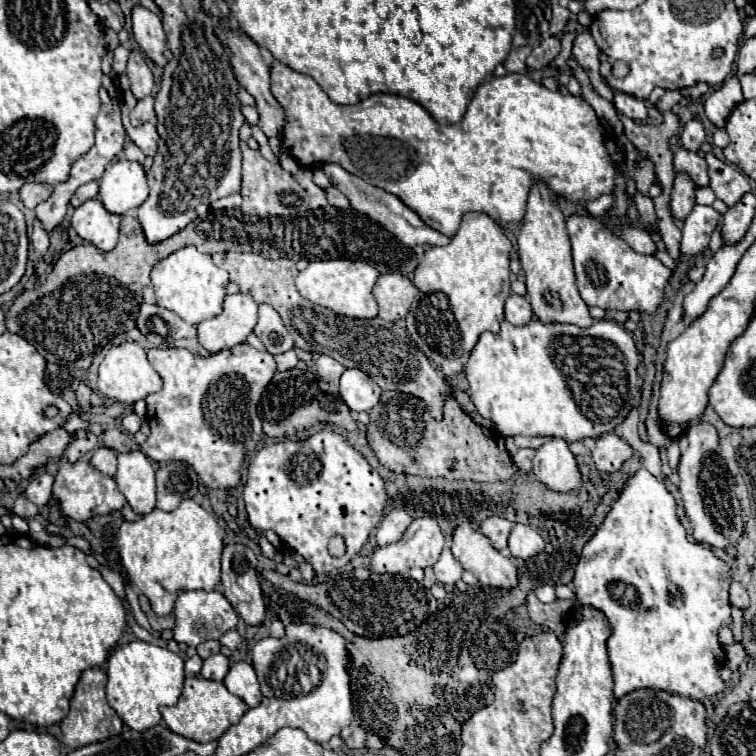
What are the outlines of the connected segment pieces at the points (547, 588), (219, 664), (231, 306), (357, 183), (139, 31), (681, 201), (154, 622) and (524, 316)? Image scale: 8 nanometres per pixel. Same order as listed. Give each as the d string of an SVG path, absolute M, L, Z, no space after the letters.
M550 584L536 586L536 588L534 588L534 594L538 596L540 602L554 602L554 600L556 600L556 596L554 596L554 586L550 586Z
M218 652L218 654L214 654L214 656L204 660L204 666L202 666L200 674L202 674L202 678L208 678L208 680L214 680L214 682L222 682L226 672L228 672L228 668L230 668L228 656Z
M232 294L224 300L220 316L198 324L198 342L208 352L232 348L246 342L246 336L258 322L258 304L250 294Z
M324 164L322 170L324 170L324 172L328 174L328 178L332 180L332 186L336 186L336 188L350 200L350 206L352 206L354 210L358 210L358 212L370 216L372 220L380 222L380 224L382 224L388 232L392 232L402 244L406 244L406 246L412 248L412 246L416 246L416 244L446 246L446 244L450 242L448 236L444 236L444 234L432 230L430 226L426 226L426 224L418 218L416 212L412 212L410 208L406 208L396 196L384 192L382 188L376 188L376 186L372 186L370 182L366 182L366 180L362 180L362 178L350 174L350 172L346 172L346 170L340 168L338 164Z
M136 6L132 10L132 34L138 46L156 66L164 68L172 60L172 52L166 44L162 20L152 10L144 6Z
M676 172L672 194L670 194L672 196L670 208L676 218L686 218L690 214L692 206L696 204L694 190L696 190L696 184L694 184L692 176L688 172Z
M142 598L140 606L142 606L144 614L148 616L148 622L150 622L152 630L156 630L156 632L162 632L162 630L166 630L166 628L174 628L174 616L172 616L172 614L168 614L168 616L156 616L156 614L150 610L150 606L148 606L146 598Z
M510 294L506 298L504 310L506 310L506 320L510 324L514 324L514 326L524 326L524 324L528 324L532 320L532 306L530 306L526 296Z

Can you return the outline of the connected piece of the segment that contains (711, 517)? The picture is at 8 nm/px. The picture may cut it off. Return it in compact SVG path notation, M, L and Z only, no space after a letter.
M694 422L686 430L684 438L688 448L682 452L680 466L678 466L678 476L680 476L678 490L682 494L684 512L692 530L692 538L722 548L724 552L734 552L744 534L744 524L742 524L740 508L732 506L732 480L726 462L718 454L720 448L718 434L714 426Z

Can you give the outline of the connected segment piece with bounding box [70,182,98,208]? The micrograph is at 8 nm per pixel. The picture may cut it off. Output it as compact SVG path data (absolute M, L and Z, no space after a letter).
M88 182L88 184L84 184L84 186L80 186L80 188L76 190L76 194L72 196L70 204L76 208L76 206L80 206L80 204L86 202L86 200L96 198L96 194L98 194L98 182Z

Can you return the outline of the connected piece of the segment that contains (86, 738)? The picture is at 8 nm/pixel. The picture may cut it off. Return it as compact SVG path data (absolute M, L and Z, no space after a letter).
M90 668L90 670L82 672L80 682L76 684L76 692L74 692L74 696L70 700L70 712L60 724L62 726L62 742L66 746L80 748L80 746L100 742L100 740L106 740L110 736L120 734L122 718L106 702L106 694L104 694L106 680L108 680L108 676L106 676L106 672L102 668Z

